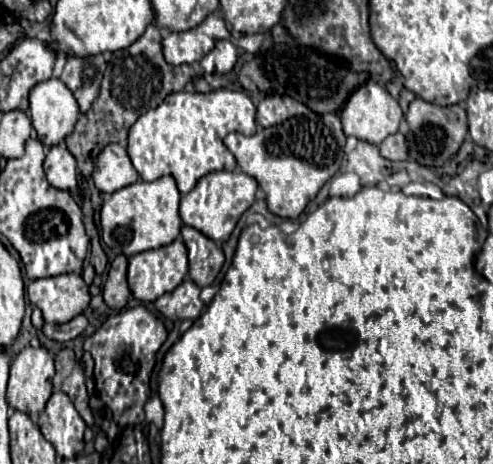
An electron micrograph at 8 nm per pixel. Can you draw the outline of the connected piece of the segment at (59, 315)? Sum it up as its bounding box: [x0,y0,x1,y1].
[27,274,91,324]

